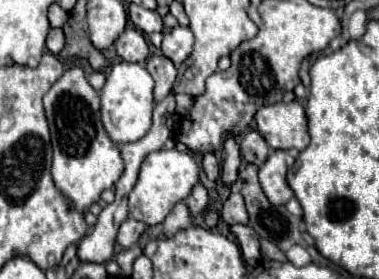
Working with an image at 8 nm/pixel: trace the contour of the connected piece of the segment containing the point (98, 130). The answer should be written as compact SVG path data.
M73 66L65 70L63 76L49 88L43 98L43 106L53 140L51 174L55 186L75 204L79 212L83 212L99 200L105 188L113 188L123 172L119 146L107 136L101 122L99 92L87 82L85 72L79 66Z

